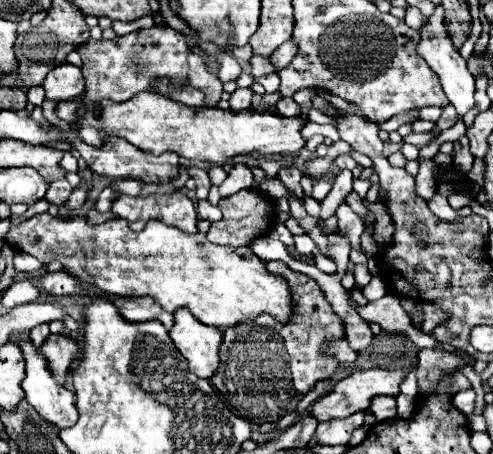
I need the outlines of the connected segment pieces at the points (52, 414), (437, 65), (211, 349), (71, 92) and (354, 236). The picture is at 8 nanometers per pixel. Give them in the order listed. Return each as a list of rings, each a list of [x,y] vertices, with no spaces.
[[[20,342],[20,348],[24,352],[26,358],[26,378],[22,382],[22,388],[26,392],[26,400],[28,404],[34,406],[34,410],[48,420],[48,424],[52,424],[52,430],[58,434],[64,428],[70,428],[72,424],[78,422],[78,408],[74,404],[74,394],[68,392],[64,386],[58,386],[52,378],[52,372],[48,372],[46,360],[36,354],[36,346],[32,346],[32,342]]]
[[[438,6],[434,10],[434,14],[430,16],[428,24],[420,30],[420,42],[416,46],[418,54],[428,62],[428,66],[440,76],[440,84],[450,100],[450,104],[456,108],[458,114],[466,114],[470,108],[474,108],[474,76],[468,72],[466,60],[460,56],[460,52],[454,48],[450,36],[446,34],[444,28],[444,18],[442,18],[442,6]]]
[[[186,308],[174,312],[176,324],[170,330],[170,338],[178,352],[188,360],[190,370],[198,378],[212,378],[220,366],[222,330],[200,324]]]
[[[62,64],[48,72],[42,86],[48,100],[72,100],[84,92],[84,78],[80,68],[72,64]]]
[[[346,203],[338,207],[335,216],[339,218],[338,232],[350,240],[353,249],[366,254],[360,245],[360,237],[364,232],[361,218]]]

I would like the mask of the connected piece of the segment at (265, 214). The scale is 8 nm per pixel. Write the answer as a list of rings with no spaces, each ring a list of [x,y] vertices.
[[[240,190],[238,194],[234,196],[228,196],[228,198],[222,198],[220,200],[220,210],[222,210],[222,220],[212,224],[210,226],[210,232],[206,234],[206,238],[210,242],[216,242],[216,244],[222,244],[222,246],[248,246],[252,238],[259,238],[265,236],[270,229],[270,218],[274,214],[272,206],[270,206],[270,200],[264,198],[262,192],[256,192],[256,190]]]

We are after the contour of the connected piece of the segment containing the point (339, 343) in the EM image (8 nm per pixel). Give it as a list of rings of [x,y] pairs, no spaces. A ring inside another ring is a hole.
[[[340,338],[340,340],[328,340],[326,344],[326,354],[334,356],[340,364],[352,364],[358,356],[358,352],[354,352],[350,346],[348,346],[348,340],[346,338]]]

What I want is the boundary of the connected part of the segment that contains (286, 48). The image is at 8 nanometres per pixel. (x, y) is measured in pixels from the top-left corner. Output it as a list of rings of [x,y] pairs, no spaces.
[[[288,40],[288,42],[284,42],[284,44],[270,56],[270,62],[274,64],[276,72],[280,72],[282,68],[286,68],[286,66],[292,62],[294,56],[296,56],[296,42],[294,42],[294,40]]]

